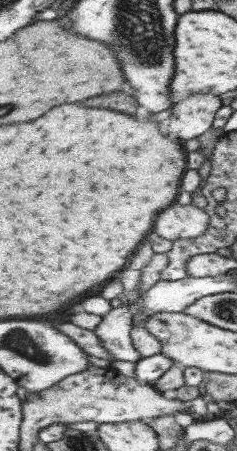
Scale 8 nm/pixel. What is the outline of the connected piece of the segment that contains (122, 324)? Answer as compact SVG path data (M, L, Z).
M118 294L117 298L121 301L120 308L113 308L108 314L104 314L104 320L98 324L95 332L113 358L137 363L143 356L132 344L132 312L129 311L124 294Z

